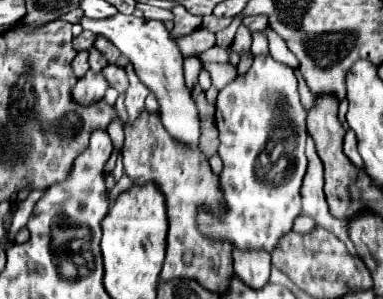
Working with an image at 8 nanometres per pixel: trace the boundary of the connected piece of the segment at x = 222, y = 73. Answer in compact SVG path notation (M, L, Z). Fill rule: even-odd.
M207 63L203 65L203 68L207 69L211 73L211 79L213 79L213 85L217 89L223 89L229 81L233 81L237 77L237 67L228 63Z

